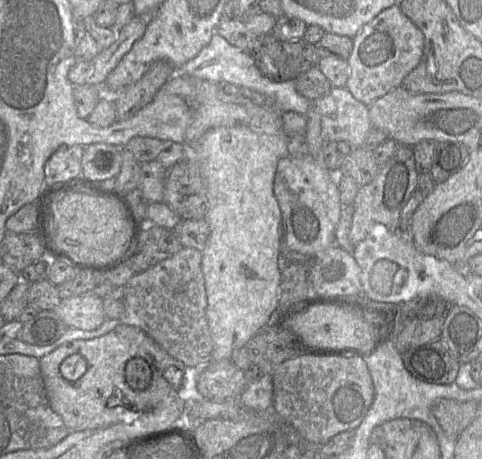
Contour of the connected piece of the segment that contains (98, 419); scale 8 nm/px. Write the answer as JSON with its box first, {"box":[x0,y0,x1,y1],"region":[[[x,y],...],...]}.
{"box":[39,324,204,432],"region":[[[119,324],[97,338],[65,342],[39,361],[49,404],[70,432],[131,423],[177,397],[185,403],[204,399],[197,390],[202,367],[184,365],[144,331],[130,325]]]}

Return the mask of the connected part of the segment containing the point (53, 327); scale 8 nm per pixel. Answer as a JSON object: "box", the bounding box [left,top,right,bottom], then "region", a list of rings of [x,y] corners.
{"box":[19,310,69,346],"region":[[[41,310],[23,323],[19,340],[37,346],[45,346],[58,340],[69,327],[54,310]]]}

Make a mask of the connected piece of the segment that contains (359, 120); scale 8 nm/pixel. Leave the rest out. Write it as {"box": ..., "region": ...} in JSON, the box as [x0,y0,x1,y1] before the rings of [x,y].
{"box":[312,87,372,147],"region":[[[331,87],[330,91],[312,101],[320,116],[327,141],[344,141],[360,147],[372,129],[368,106],[353,97],[346,87]]]}

